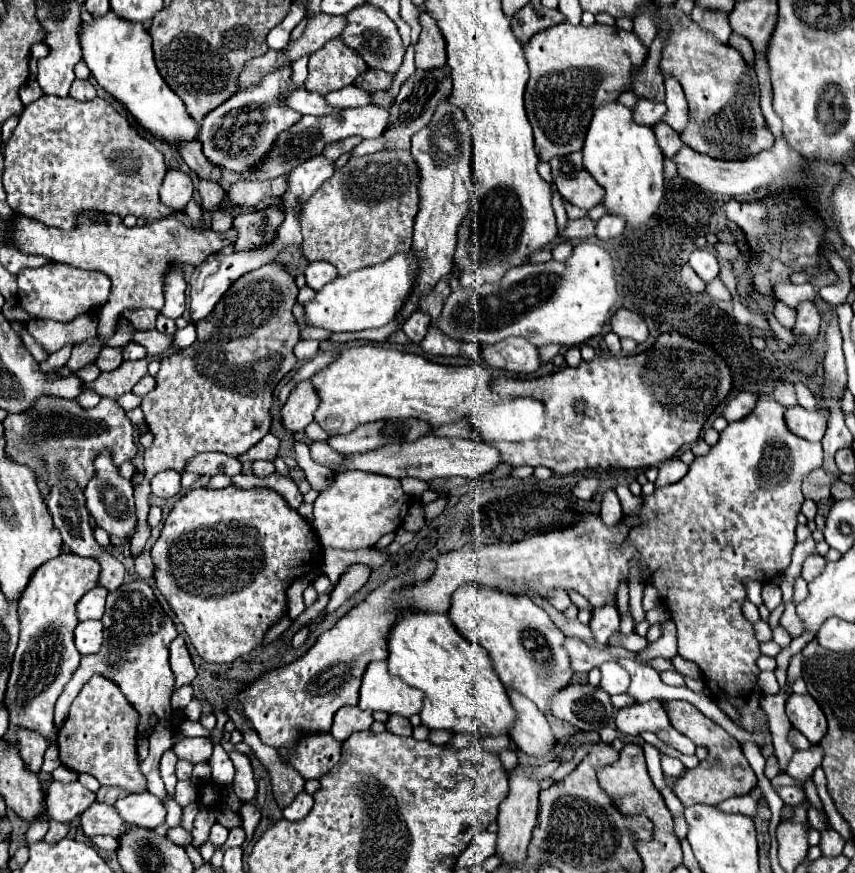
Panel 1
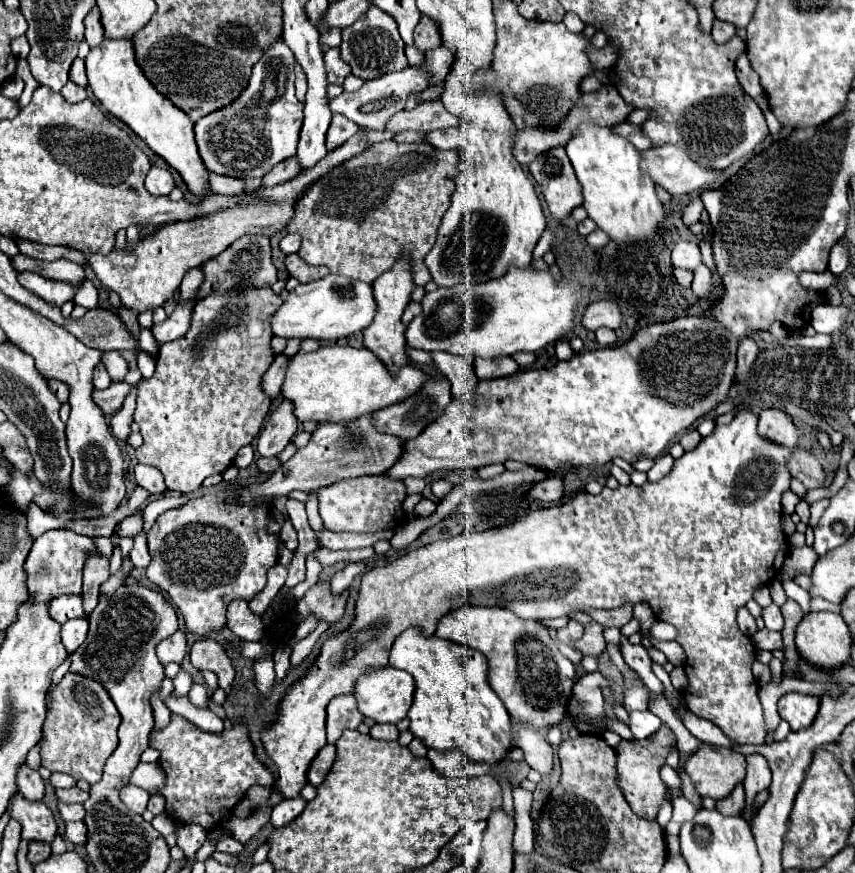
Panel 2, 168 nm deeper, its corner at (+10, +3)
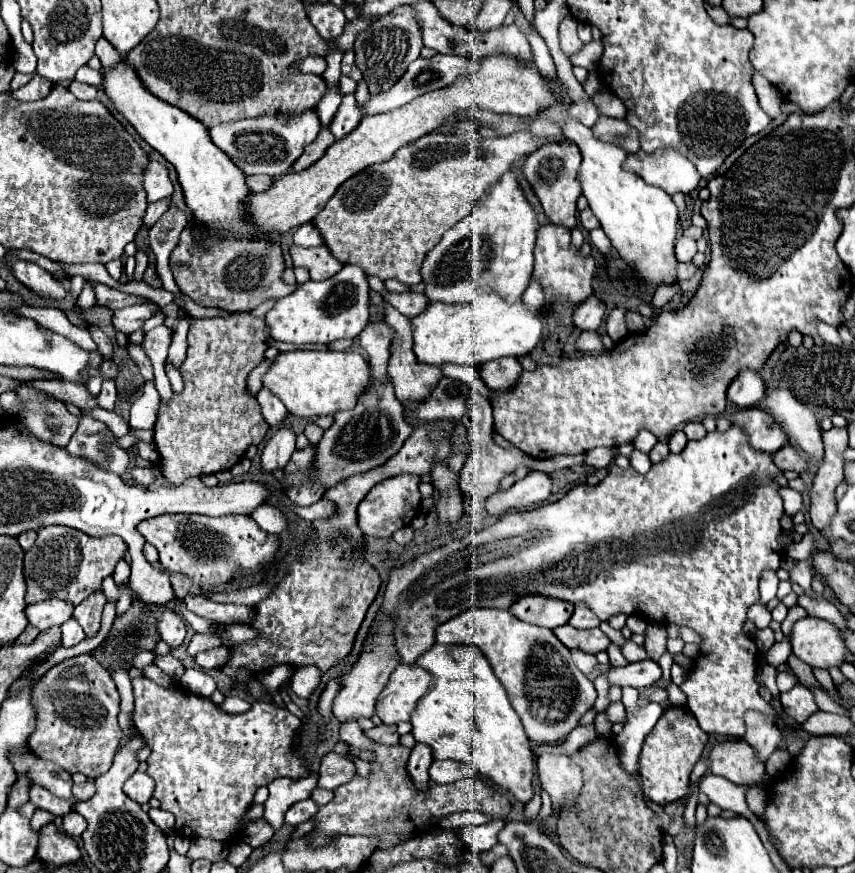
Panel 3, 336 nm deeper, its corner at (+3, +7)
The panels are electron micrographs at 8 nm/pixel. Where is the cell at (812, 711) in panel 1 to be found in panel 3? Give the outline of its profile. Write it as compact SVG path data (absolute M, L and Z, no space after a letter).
M797 684L793 690L783 692L781 694L781 704L785 708L785 712L797 722L797 724L805 724L805 720L819 712L819 706L815 702L815 696L809 688Z

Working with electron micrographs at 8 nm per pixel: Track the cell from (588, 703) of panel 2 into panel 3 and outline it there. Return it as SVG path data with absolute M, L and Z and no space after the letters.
M641 660L627 664L625 668L609 668L609 684L611 686L633 686L633 688L643 688L651 686L661 678L661 668L653 660Z

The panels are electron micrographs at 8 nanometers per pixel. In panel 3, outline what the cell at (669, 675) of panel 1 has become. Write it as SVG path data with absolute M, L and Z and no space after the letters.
M671 683L668 691L668 699L674 706L685 707L687 704L687 698L685 694L680 690L679 686Z

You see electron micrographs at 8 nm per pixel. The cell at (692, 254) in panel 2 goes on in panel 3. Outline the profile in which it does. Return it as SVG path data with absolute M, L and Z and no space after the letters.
M681 236L681 238L675 242L675 256L677 256L679 262L691 262L695 254L697 254L697 244L695 244L693 238Z

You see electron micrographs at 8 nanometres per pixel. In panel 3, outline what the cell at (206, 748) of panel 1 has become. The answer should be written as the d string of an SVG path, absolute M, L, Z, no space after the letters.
M135 678L133 694L133 722L143 734L145 744L151 748L147 774L155 780L153 796L161 802L161 810L169 810L175 816L175 830L181 832L181 836L235 842L239 820L249 810L257 788L269 786L281 776L301 778L307 774L307 766L303 766L303 760L291 750L295 730L299 728L299 718L289 710L283 710L275 704L255 702L243 714L225 714L209 698L193 696L179 686L167 690L149 678Z

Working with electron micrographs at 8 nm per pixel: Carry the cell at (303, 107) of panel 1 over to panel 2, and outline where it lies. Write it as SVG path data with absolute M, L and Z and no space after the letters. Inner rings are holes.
M408 66L406 70L390 72L390 74L384 74L384 76L376 78L376 80L368 80L358 92L342 92L338 98L330 100L330 110L332 110L332 114L344 114L346 118L356 122L358 126L384 132L388 120L396 112L404 110L408 96L410 94L420 94L422 90L426 90L430 86L430 78L432 78L432 72ZM382 100L386 100L386 102L382 104Z

